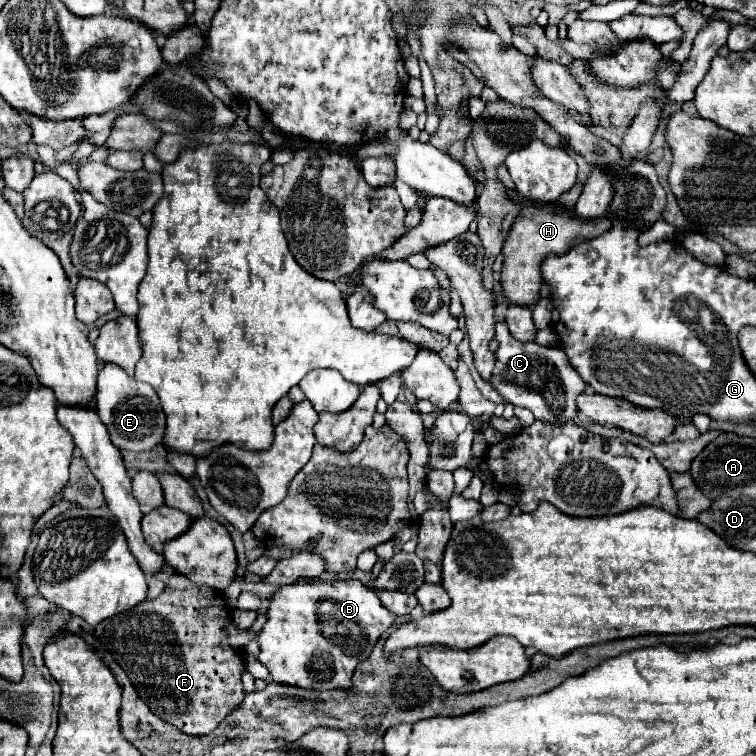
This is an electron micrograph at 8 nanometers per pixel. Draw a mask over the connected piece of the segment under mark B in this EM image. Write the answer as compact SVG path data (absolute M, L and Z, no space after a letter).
M299 580L295 584L287 584L281 586L279 592L269 600L269 612L267 612L267 622L263 626L263 630L259 632L259 646L261 646L261 654L259 654L259 662L267 666L271 680L279 682L279 684L287 684L287 686L299 686L299 688L307 688L307 690L351 690L353 686L353 672L359 666L359 662L363 662L365 658L371 656L373 646L377 644L377 640L383 636L385 630L389 630L395 624L395 616L391 616L391 612L387 612L387 608L383 608L383 604L379 602L379 598L375 596L373 590L365 588L359 580L343 580L343 582L333 582L331 586L325 582L307 582L307 580Z

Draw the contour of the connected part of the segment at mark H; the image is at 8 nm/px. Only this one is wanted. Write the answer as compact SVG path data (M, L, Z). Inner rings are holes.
M527 206L521 210L521 216L515 220L511 234L505 240L503 246L503 270L501 270L501 286L503 294L509 302L531 306L539 298L539 288L541 288L541 260L549 254L563 254L571 246L581 244L589 238L597 238L603 232L611 228L611 218L601 216L595 220L583 220L573 216L571 212L563 212L559 208L549 208L549 206Z

